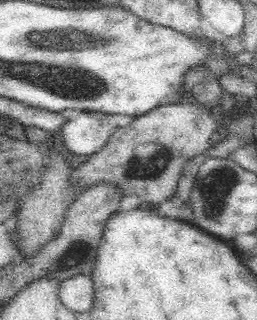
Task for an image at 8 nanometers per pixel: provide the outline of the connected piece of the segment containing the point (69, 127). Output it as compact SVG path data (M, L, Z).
M81 111L77 117L69 119L62 131L65 152L87 157L101 150L113 133L104 115L87 111Z

